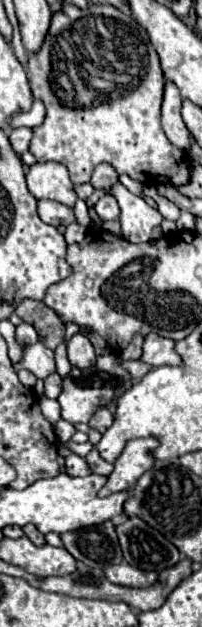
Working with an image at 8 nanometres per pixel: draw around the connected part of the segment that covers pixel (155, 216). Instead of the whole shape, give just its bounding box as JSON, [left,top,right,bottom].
[111,183,163,243]

